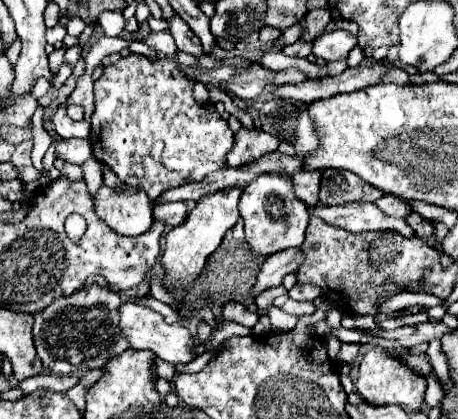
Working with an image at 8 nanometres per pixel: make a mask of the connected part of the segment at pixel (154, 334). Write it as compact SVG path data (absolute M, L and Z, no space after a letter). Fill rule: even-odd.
M126 302L120 306L120 330L124 332L124 336L130 342L130 348L134 350L152 350L158 358L170 362L170 364L188 364L192 358L192 350L194 350L194 340L192 334L180 326L180 324L166 324L164 318L144 306Z

